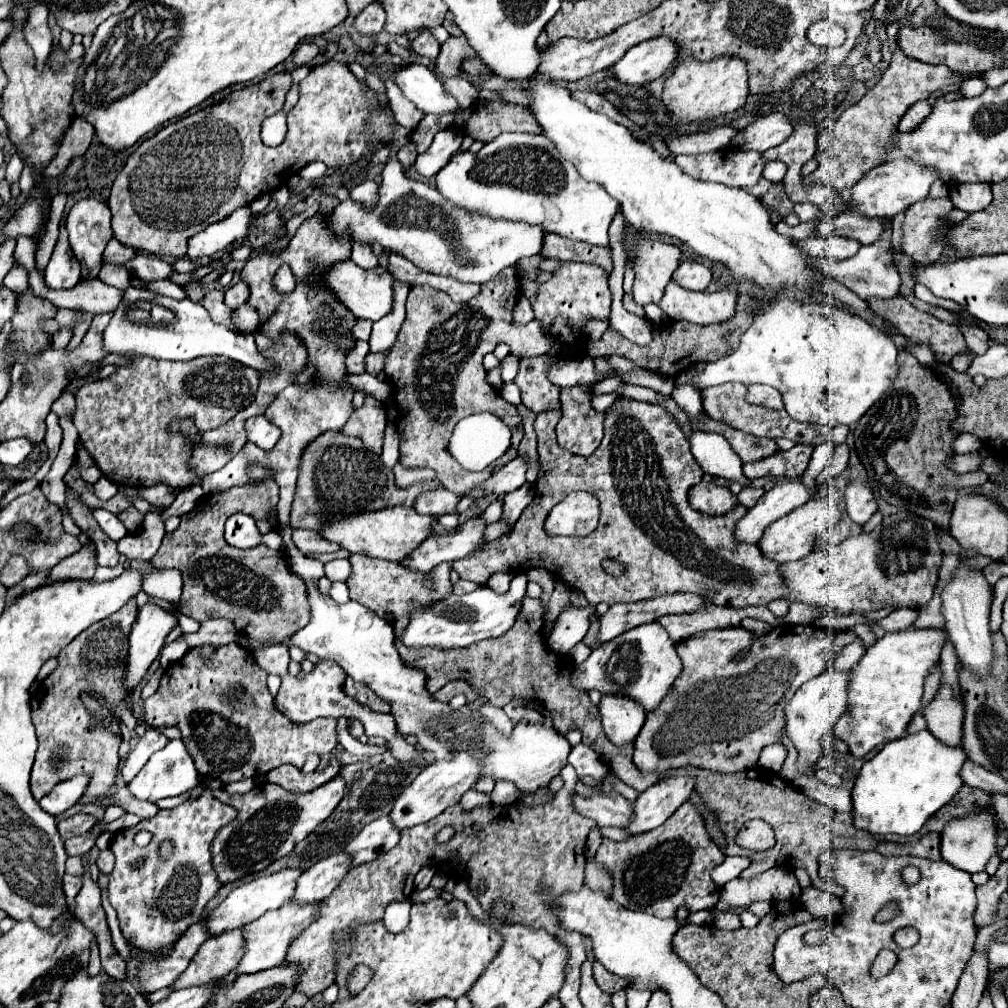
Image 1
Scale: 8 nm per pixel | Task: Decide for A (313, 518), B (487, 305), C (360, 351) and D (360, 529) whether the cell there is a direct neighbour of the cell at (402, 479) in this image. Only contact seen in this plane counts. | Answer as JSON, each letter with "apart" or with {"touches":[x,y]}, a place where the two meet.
{"A":{"touches":[409,485]},"B":{"touches":[420,467]},"C":"apart","D":"apart"}

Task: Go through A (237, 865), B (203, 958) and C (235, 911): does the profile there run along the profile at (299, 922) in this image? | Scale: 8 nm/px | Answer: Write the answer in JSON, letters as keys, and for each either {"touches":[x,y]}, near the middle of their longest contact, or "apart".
{"A":"apart","B":{"touches":[244,947]},"C":{"touches":[267,911]}}

